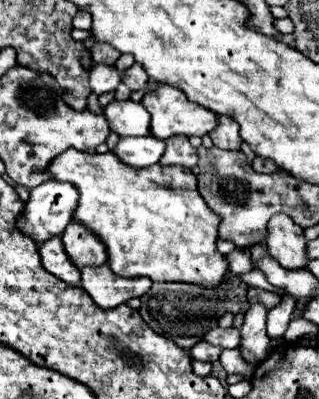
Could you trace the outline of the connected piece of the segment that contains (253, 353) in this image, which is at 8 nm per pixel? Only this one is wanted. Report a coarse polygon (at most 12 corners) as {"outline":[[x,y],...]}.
{"outline":[[252,303],[240,345],[250,365],[270,353],[266,305]]}

